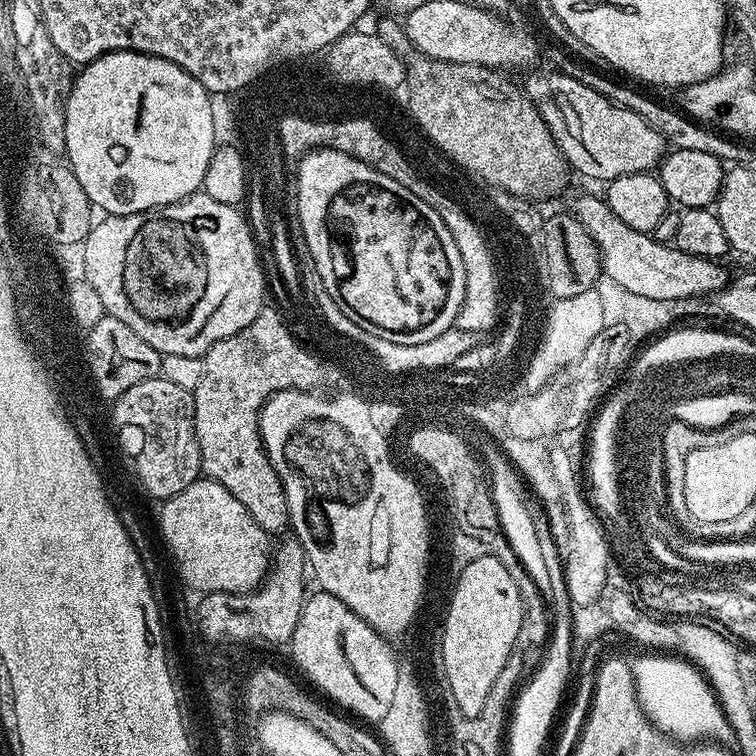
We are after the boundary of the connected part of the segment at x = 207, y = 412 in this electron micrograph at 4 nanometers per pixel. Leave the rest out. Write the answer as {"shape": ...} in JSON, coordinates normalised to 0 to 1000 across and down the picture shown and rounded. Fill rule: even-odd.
{"shape":[[[356,414],[340,421],[333,434],[315,437],[294,452],[283,452],[269,470],[267,500],[254,519],[259,583],[269,628],[287,635],[356,706],[382,697],[381,665],[373,638],[357,616],[344,578],[344,545],[354,525],[380,513],[405,516],[418,503],[419,481],[388,455],[365,421]]]}

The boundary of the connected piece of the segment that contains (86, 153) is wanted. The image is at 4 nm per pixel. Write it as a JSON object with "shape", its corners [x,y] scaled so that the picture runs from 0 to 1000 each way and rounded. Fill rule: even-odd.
{"shape":[[[147,69],[131,74],[120,85],[110,86],[104,91],[95,112],[95,123],[87,140],[87,216],[95,229],[108,241],[108,251],[114,251],[116,265],[134,282],[146,286],[165,286],[197,280],[200,275],[213,275],[243,265],[247,259],[258,259],[270,247],[272,220],[278,220],[278,209],[286,183],[279,175],[283,155],[278,151],[278,135],[272,131],[270,116],[246,93],[230,87],[230,82],[220,82],[208,74],[194,74],[187,69]]]}

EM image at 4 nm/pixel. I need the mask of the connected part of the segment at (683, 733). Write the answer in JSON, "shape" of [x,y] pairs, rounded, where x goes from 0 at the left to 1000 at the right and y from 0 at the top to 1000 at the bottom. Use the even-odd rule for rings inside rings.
{"shape":[[[852,865],[835,874],[841,899],[841,921],[857,952],[874,968],[901,981],[946,981],[954,987],[972,985],[968,964],[956,934],[942,906],[918,878],[889,865]]]}

